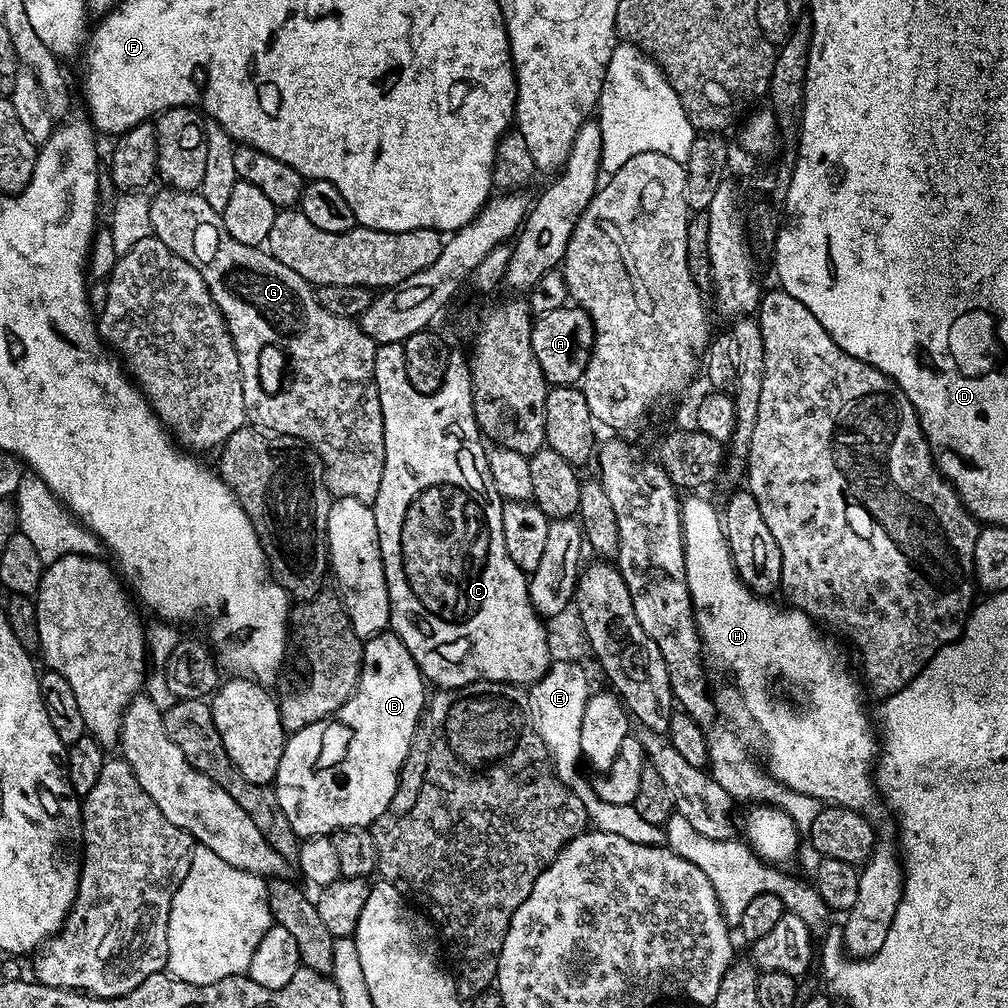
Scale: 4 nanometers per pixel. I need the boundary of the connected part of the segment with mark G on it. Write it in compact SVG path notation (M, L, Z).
M167 186L161 187L161 189L161 192L151 193L150 196L150 222L153 233L167 248L174 250L174 254L178 254L178 258L190 262L190 266L194 266L194 270L198 270L202 274L218 310L224 315L224 320L228 324L228 332L231 333L232 340L236 343L236 353L242 374L242 394L246 398L248 420L261 430L282 436L294 436L298 440L303 440L324 463L324 481L333 497L358 498L358 502L370 506L378 498L378 486L382 486L382 466L385 463L384 430L386 426L382 422L382 406L378 402L378 386L374 378L374 358L378 345L367 336L356 320L338 318L338 314L330 314L330 310L326 310L322 306L322 302L318 302L316 288L298 274L294 274L294 270L290 270L290 266L282 266L282 262L278 262L278 258L274 258L271 252L263 247L246 246L242 242L237 242L235 238L230 238L230 230L226 230L223 215L216 212L214 206L210 206L210 202L206 202L206 198L201 196L199 191L187 192Z

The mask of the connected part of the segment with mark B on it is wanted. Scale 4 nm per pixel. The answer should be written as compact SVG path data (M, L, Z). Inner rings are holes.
M385 630L379 632L377 636L370 636L364 640L362 670L356 683L356 691L352 693L350 699L339 708L335 716L330 716L327 720L319 720L302 730L291 733L284 741L284 753L278 762L274 787L278 794L278 806L282 806L282 811L290 821L290 826L294 826L294 834L298 838L331 836L341 828L368 828L379 816L385 815L391 809L400 767L406 758L406 750L410 750L410 738L414 734L416 724L422 719L423 712L420 711L424 708L424 688L426 689L426 681L420 674L419 666L414 662L414 658L410 658L410 650L406 650L406 646L396 637L395 632Z

